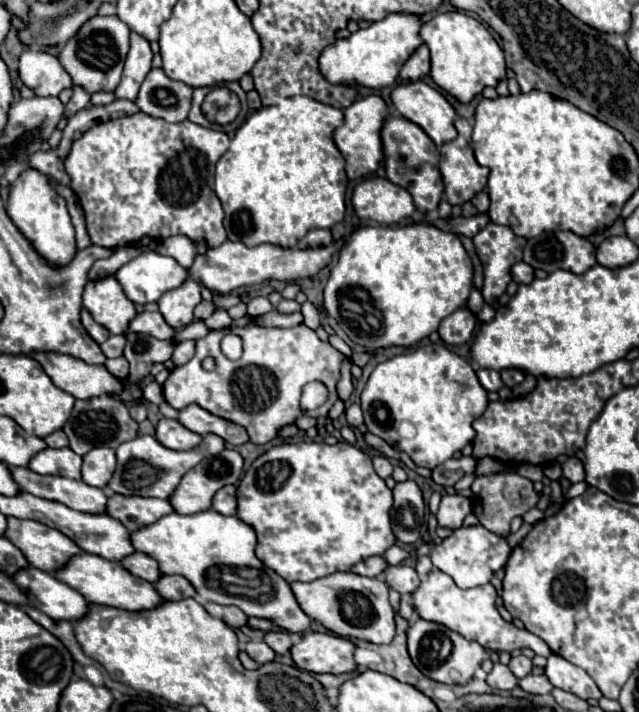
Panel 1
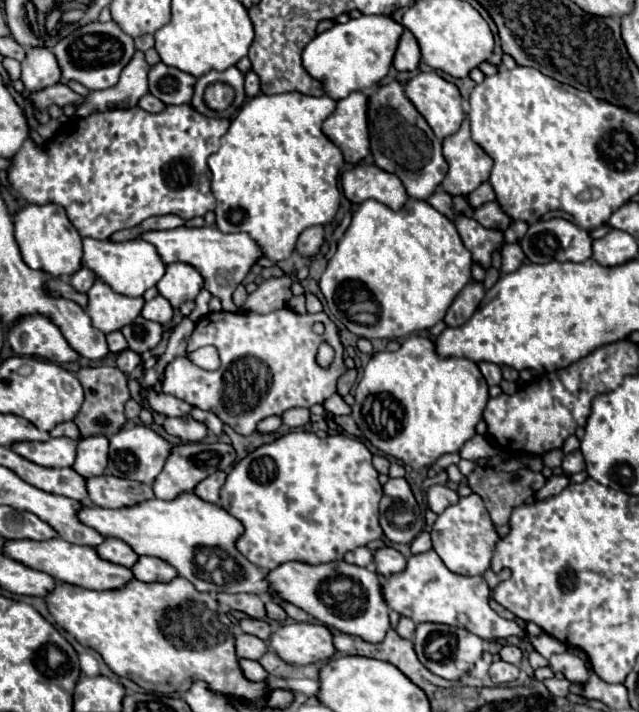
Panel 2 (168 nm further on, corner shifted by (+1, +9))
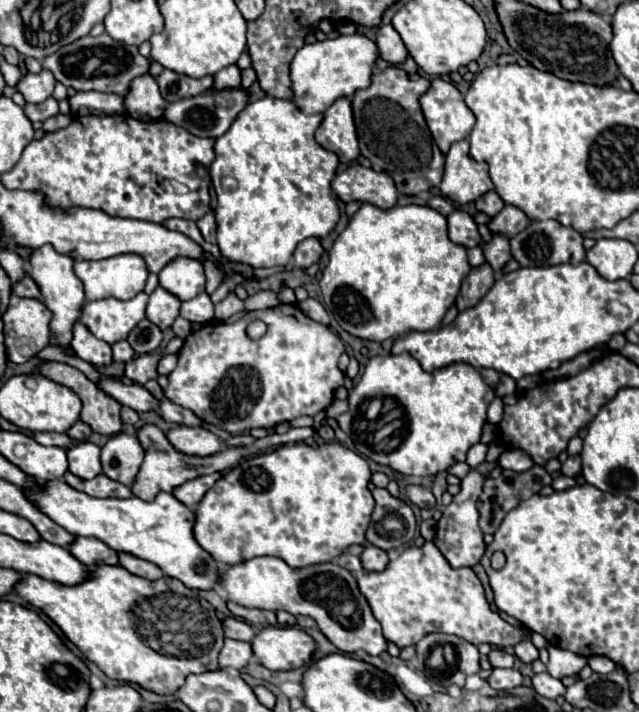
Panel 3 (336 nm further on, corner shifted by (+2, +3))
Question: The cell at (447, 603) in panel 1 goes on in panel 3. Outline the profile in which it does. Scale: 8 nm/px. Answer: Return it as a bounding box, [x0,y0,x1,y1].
[357,543,523,649]

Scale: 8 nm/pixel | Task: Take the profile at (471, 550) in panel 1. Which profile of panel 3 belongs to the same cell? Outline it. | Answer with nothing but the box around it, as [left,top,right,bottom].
[435,463,489,569]

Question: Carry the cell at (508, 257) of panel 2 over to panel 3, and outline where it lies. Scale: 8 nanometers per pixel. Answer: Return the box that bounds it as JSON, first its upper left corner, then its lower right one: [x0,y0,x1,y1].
[483,235,513,273]

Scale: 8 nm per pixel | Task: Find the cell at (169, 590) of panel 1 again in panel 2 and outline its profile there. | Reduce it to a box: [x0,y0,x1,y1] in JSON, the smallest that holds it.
[130,557,178,581]

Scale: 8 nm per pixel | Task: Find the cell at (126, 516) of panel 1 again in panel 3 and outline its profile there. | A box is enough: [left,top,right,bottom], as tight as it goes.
[63,471,133,499]

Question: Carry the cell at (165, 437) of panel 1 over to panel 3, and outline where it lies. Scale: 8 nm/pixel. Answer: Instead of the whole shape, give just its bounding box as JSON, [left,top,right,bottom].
[167,425,221,455]

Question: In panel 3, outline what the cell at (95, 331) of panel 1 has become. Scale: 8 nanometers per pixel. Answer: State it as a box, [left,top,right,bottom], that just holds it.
[13,275,41,299]

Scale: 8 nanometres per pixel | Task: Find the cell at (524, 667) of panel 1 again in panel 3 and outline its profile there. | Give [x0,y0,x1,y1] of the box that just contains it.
[489,649,515,667]

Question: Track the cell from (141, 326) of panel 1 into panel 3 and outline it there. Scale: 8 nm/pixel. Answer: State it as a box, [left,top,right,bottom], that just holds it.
[147,287,181,331]

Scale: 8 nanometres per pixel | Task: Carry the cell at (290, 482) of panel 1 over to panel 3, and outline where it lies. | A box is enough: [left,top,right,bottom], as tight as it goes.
[195,443,373,567]

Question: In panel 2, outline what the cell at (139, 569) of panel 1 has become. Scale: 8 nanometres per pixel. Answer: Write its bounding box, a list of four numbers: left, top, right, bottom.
[94,537,138,567]

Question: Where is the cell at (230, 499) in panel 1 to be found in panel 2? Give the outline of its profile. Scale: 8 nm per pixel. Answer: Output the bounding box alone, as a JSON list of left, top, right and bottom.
[194,471,226,503]

